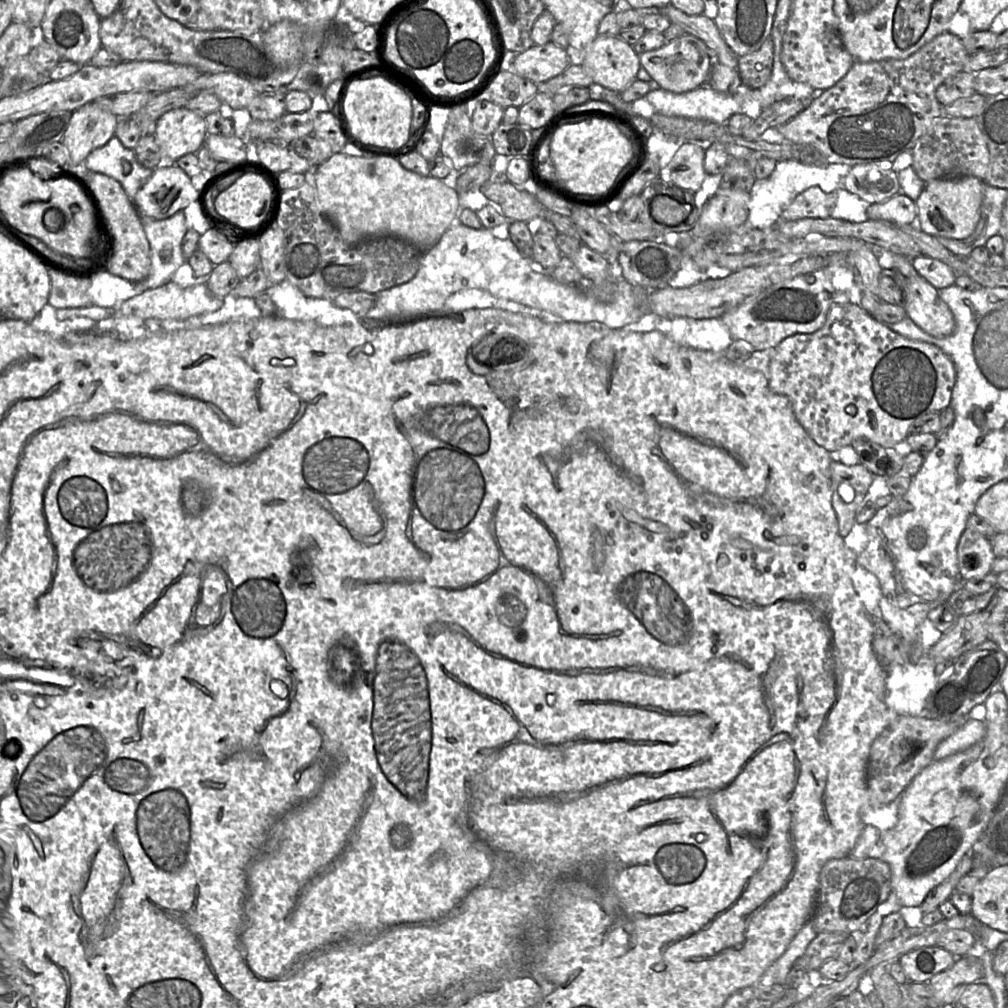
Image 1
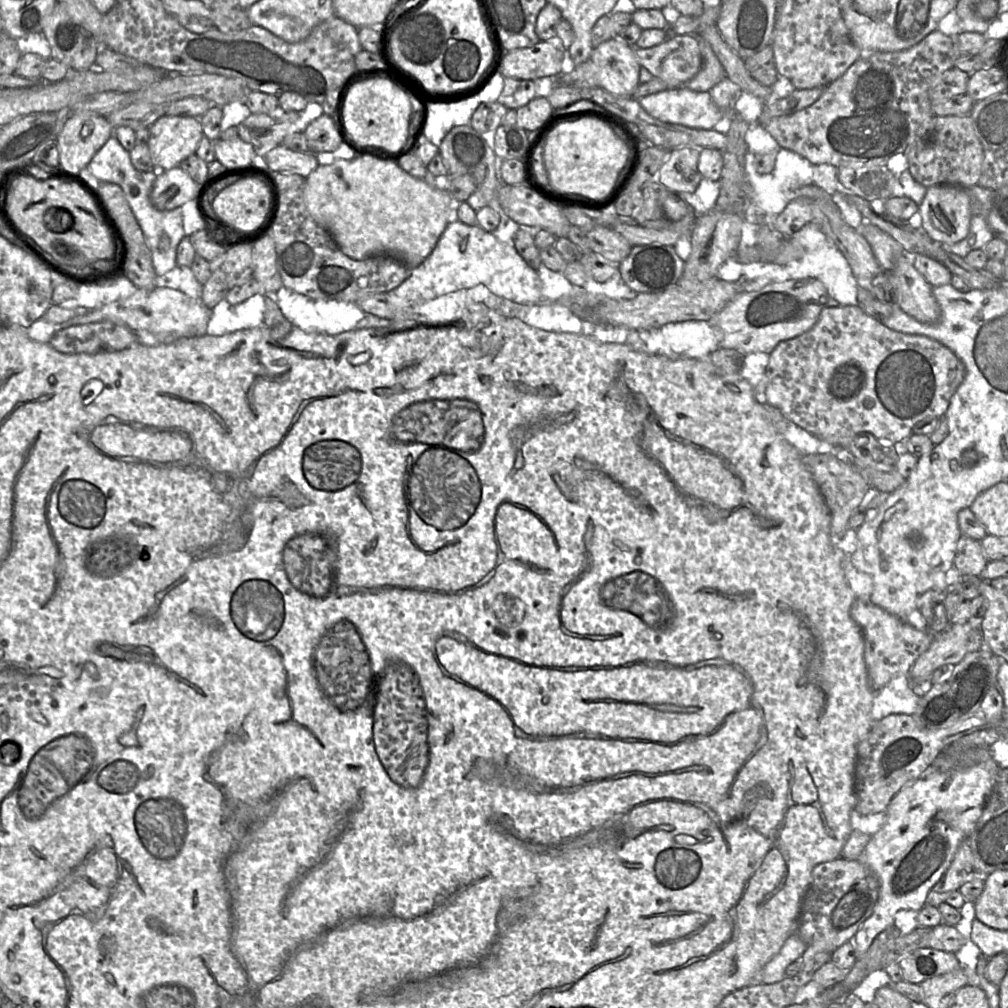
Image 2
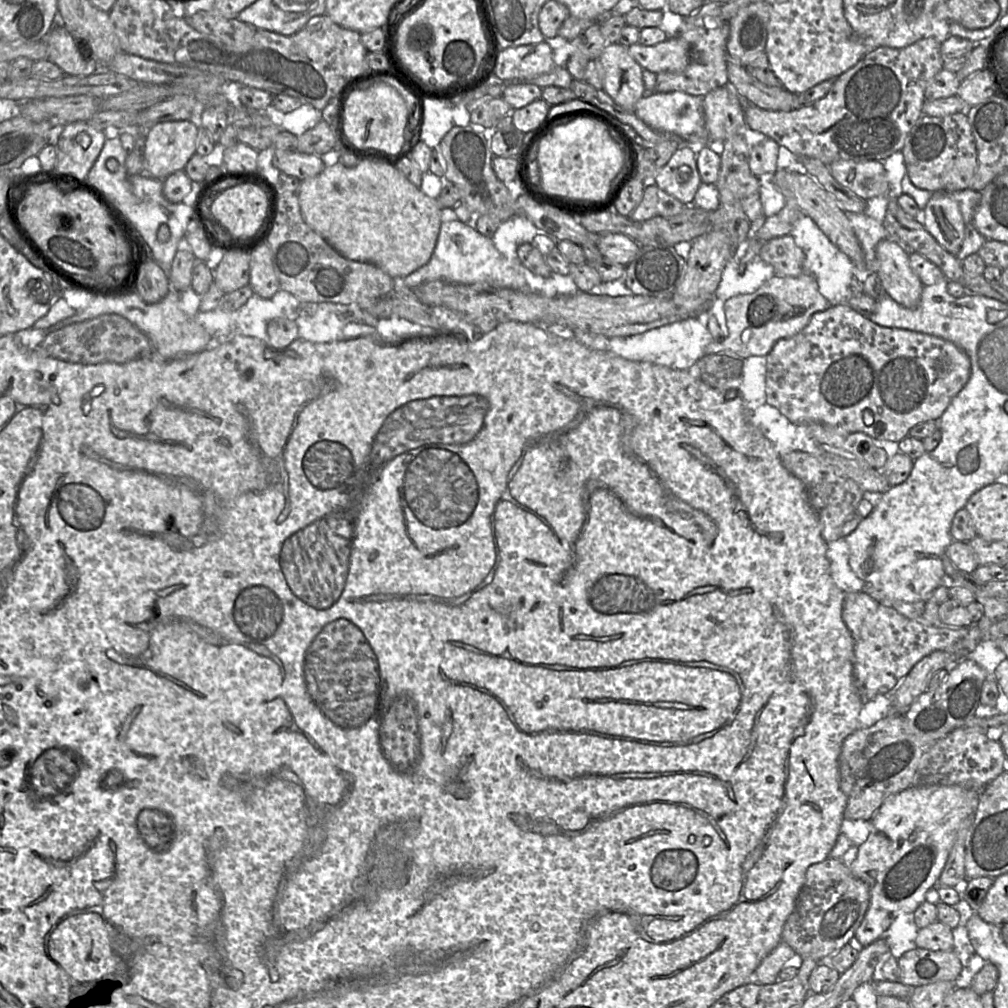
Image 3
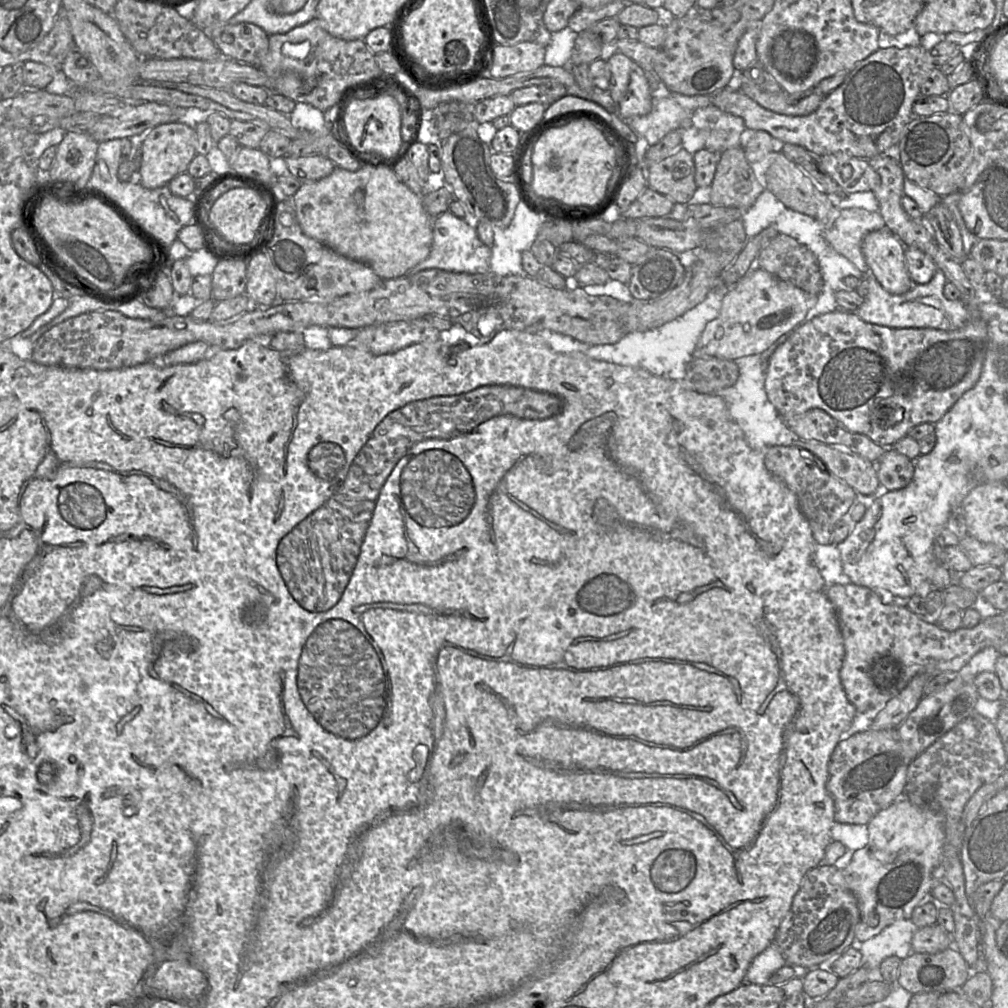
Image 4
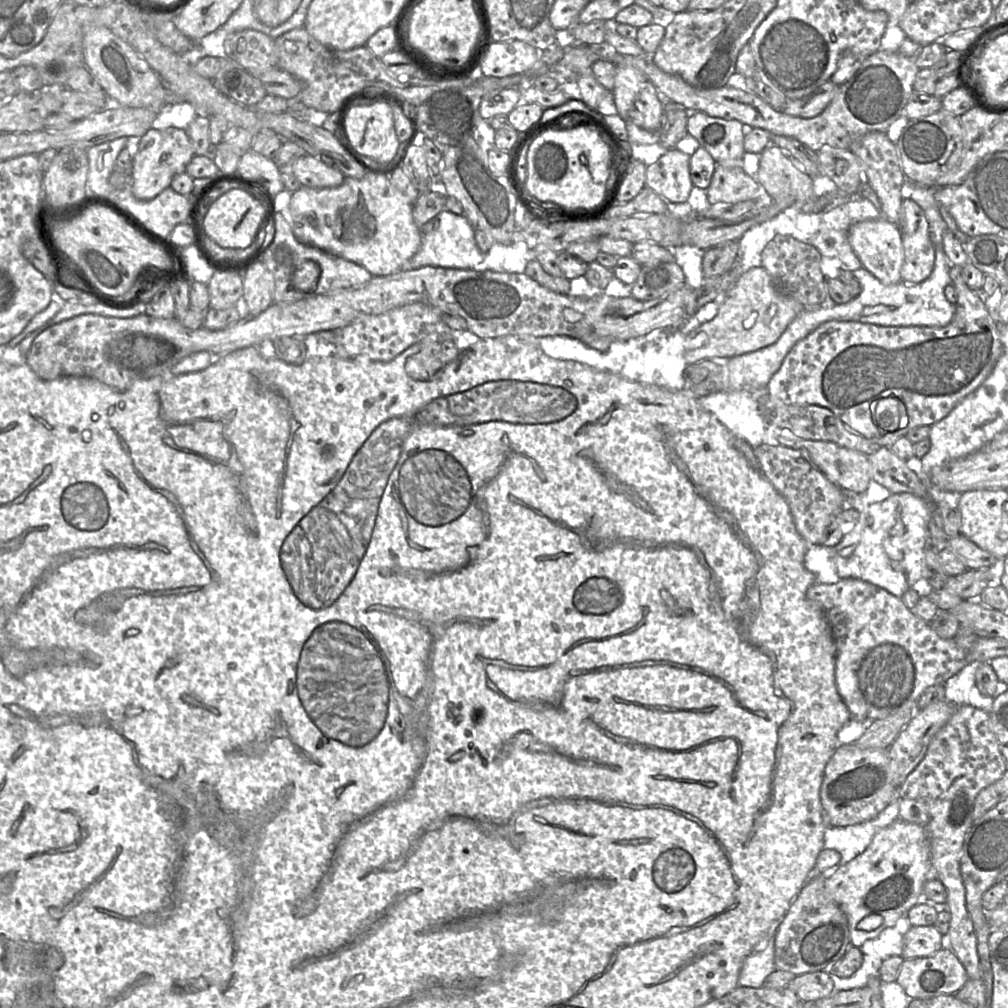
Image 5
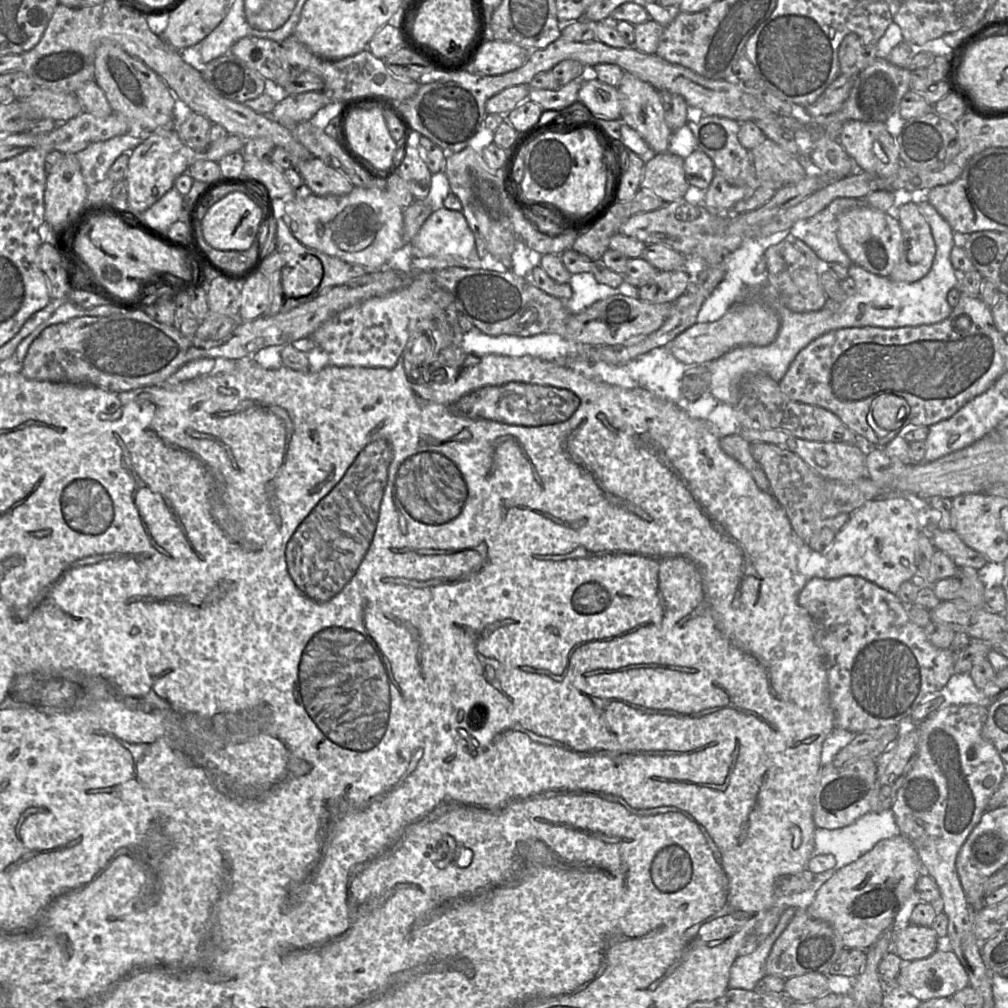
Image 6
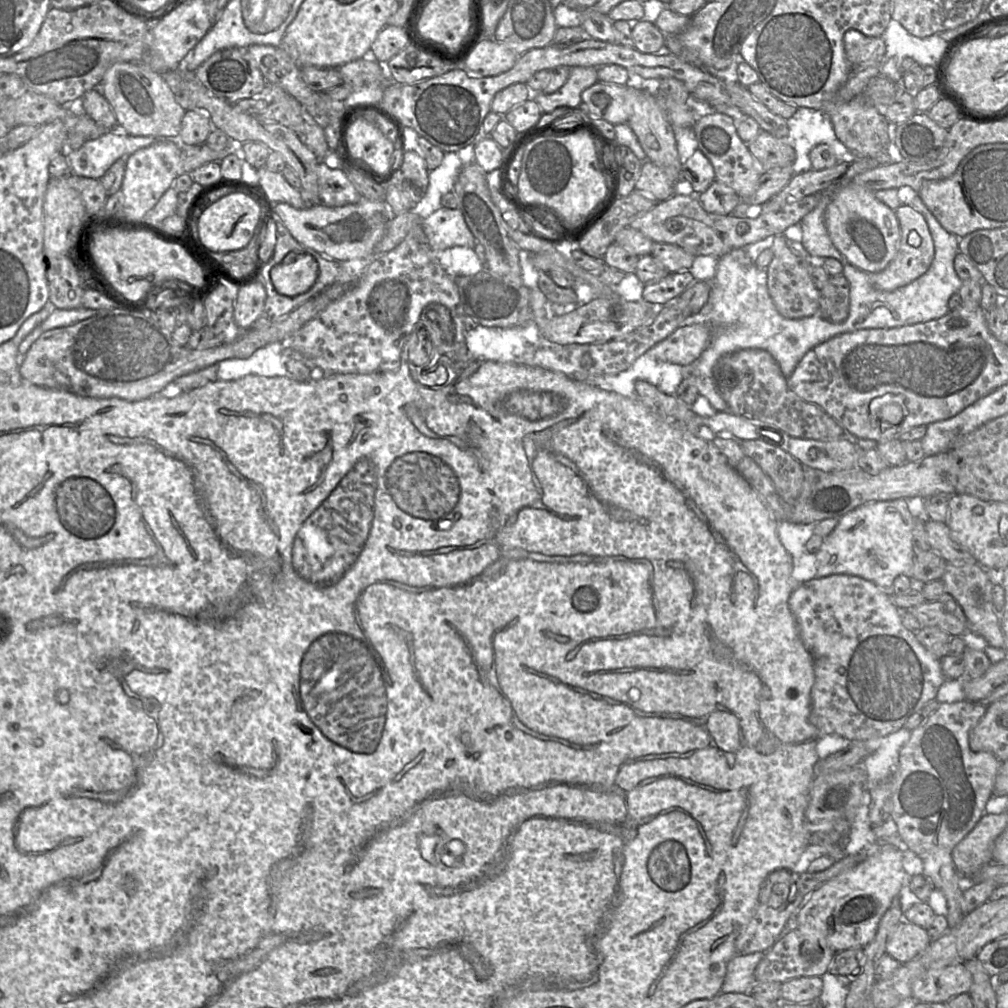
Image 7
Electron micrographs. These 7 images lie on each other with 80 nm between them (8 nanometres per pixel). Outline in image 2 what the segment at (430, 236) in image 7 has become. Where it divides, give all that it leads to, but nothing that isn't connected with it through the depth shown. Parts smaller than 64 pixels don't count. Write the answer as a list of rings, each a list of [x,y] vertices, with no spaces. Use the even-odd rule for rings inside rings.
[[[459,220],[447,225],[431,254],[411,270],[411,275],[402,284],[387,292],[387,297],[395,307],[413,307],[428,300],[437,299],[442,295],[477,285],[484,285],[493,294],[517,303],[544,302],[537,270],[531,268],[518,254],[514,244],[499,241],[492,232],[484,230],[479,225],[469,226]]]

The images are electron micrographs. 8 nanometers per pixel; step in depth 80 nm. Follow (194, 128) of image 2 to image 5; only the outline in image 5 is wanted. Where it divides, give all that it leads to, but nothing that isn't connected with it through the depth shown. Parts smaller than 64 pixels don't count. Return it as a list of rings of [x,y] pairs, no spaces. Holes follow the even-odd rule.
[[[151,127],[141,138],[132,161],[131,191],[139,200],[150,200],[170,187],[173,178],[186,171],[194,149],[184,129]]]

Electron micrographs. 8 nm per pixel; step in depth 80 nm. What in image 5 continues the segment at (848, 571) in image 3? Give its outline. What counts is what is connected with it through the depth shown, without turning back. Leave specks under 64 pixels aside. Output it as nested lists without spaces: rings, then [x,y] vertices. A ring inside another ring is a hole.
[[[821,544],[809,545],[804,565],[815,575],[818,583],[835,584],[841,579],[836,571],[832,547]]]

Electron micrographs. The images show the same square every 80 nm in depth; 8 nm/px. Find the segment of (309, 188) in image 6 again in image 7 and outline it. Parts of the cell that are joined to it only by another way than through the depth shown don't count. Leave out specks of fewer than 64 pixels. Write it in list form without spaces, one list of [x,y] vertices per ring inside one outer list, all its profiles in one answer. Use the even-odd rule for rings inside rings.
[[[323,161],[317,166],[319,202],[328,207],[355,204],[362,198],[343,169],[330,169]]]

